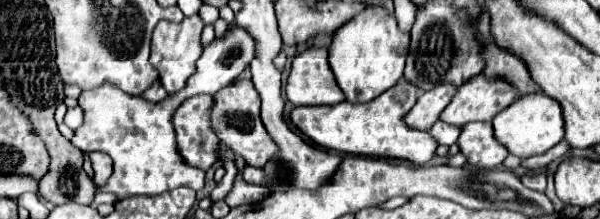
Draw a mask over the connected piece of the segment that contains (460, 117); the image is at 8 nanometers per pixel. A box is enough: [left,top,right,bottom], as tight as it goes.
[441,76,517,128]

